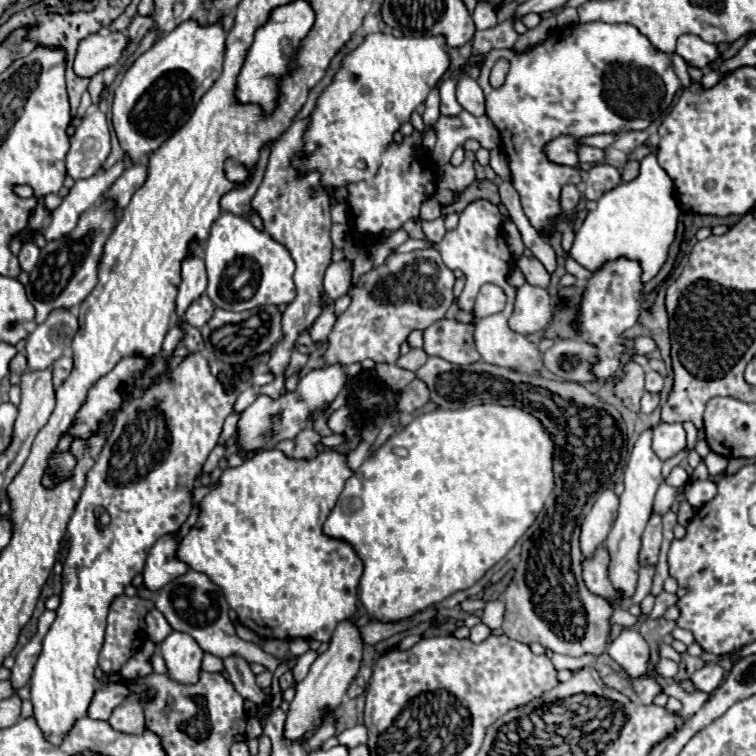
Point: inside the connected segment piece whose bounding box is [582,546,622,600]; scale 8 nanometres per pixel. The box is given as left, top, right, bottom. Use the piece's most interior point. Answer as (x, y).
(594, 570)

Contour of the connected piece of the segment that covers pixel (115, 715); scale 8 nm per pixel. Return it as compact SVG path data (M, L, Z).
M128 694L120 706L110 716L110 724L114 730L120 732L130 732L130 734L140 734L144 730L144 704L142 700L146 694Z

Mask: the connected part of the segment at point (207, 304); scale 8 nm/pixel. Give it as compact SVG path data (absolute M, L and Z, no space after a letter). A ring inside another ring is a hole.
M202 294L196 302L192 302L192 306L188 306L186 314L184 314L184 320L190 324L190 326L196 326L196 328L202 328L210 318L212 318L212 312L214 312L214 304L212 300Z

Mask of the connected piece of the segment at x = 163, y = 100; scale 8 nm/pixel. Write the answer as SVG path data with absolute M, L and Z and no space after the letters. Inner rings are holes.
M188 20L176 26L176 30L162 34L160 40L128 68L114 90L112 126L124 154L134 164L148 158L186 124L204 92L222 74L224 48L226 32L220 22L200 26L196 20Z

